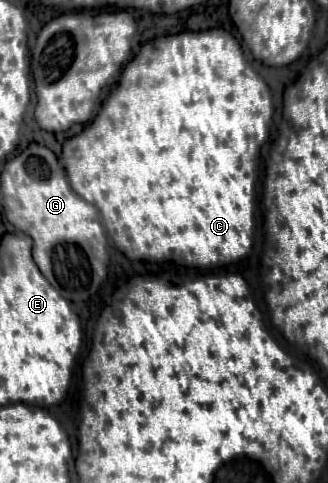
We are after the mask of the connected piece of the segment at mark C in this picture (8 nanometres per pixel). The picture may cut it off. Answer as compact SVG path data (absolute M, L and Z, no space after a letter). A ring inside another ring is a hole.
M221 27L207 31L183 31L177 35L163 35L147 41L141 51L127 63L123 69L117 89L105 99L97 119L91 125L85 125L79 135L67 139L63 143L63 165L71 183L71 189L83 197L87 203L93 203L103 217L103 225L107 229L108 241L125 253L129 259L139 261L175 261L185 267L197 269L215 269L229 265L233 261L249 255L253 245L254 209L255 209L255 157L269 137L269 123L273 115L271 93L259 73L245 61L243 49L239 41Z

